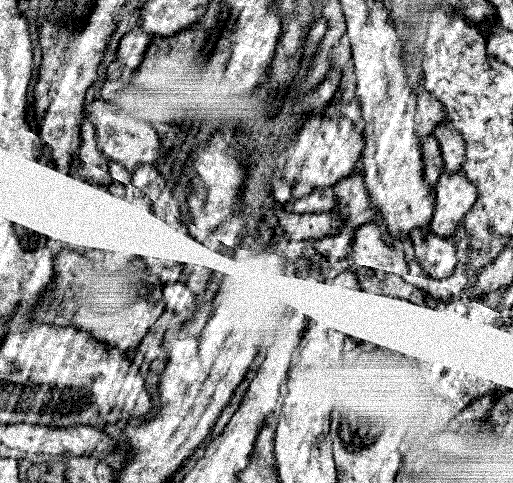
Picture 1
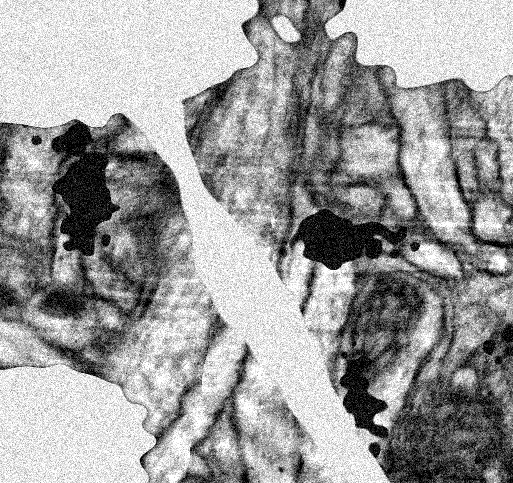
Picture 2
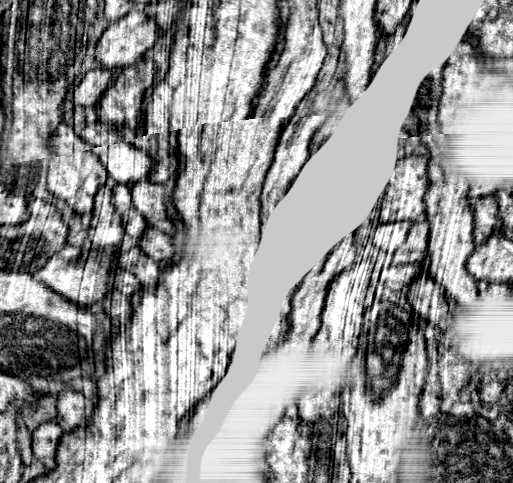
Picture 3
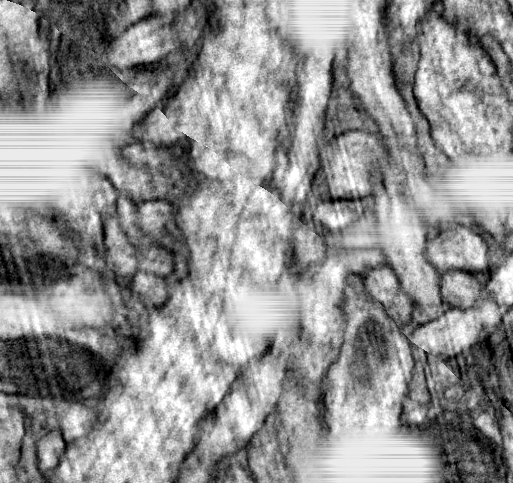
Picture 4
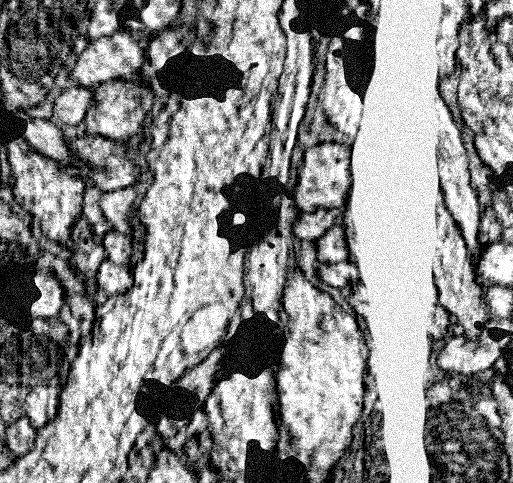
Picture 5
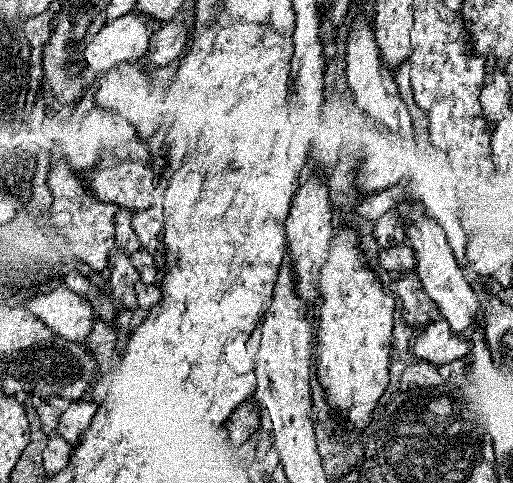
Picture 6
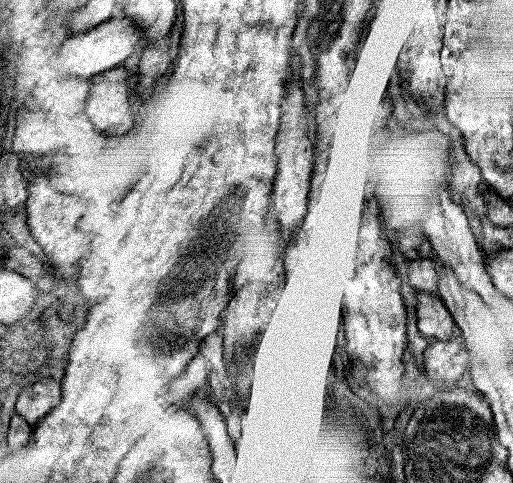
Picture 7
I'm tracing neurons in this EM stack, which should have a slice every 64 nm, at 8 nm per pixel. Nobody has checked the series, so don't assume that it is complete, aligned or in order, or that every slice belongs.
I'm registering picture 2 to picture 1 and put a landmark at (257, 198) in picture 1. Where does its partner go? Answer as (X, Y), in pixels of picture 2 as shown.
(295, 192)

